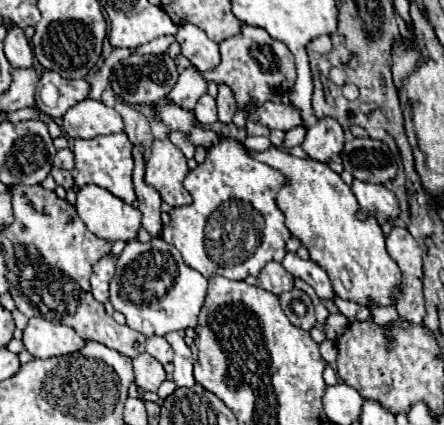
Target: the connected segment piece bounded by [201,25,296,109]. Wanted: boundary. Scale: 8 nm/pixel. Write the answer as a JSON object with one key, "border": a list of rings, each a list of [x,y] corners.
{"border":[[[242,25],[242,31],[236,37],[230,37],[224,43],[220,43],[220,53],[222,53],[220,65],[214,71],[201,72],[202,77],[216,83],[226,83],[234,91],[240,109],[244,109],[244,105],[250,99],[270,101],[278,93],[288,93],[296,81],[294,57],[290,49],[284,43],[274,41],[260,27]]]}

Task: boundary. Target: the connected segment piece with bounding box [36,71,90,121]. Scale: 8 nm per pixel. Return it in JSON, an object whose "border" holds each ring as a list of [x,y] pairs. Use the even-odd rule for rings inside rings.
{"border":[[[46,71],[37,83],[36,101],[38,101],[40,111],[44,111],[46,115],[50,115],[54,121],[60,121],[62,115],[64,115],[72,105],[84,101],[84,99],[88,97],[88,93],[90,93],[90,85],[88,85],[86,79],[62,79],[59,73]],[[48,83],[53,83],[60,89],[60,93],[62,93],[56,106],[44,105],[44,102],[40,99],[40,88]]]}

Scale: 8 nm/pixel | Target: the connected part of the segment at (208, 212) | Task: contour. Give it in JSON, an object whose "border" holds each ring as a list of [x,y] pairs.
{"border":[[[226,139],[208,149],[206,161],[188,173],[184,187],[192,195],[192,205],[172,211],[172,223],[164,227],[162,239],[174,245],[184,257],[186,265],[200,271],[204,277],[222,275],[226,279],[246,279],[248,275],[258,277],[268,261],[282,261],[286,255],[286,241],[290,231],[284,225],[284,215],[276,205],[276,189],[284,183],[280,171],[248,157],[236,139]]]}

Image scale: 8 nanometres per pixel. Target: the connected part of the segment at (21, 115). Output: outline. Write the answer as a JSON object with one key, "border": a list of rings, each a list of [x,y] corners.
{"border":[[[24,108],[12,113],[8,113],[5,121],[18,123],[25,120],[39,119],[38,113],[33,108]]]}

